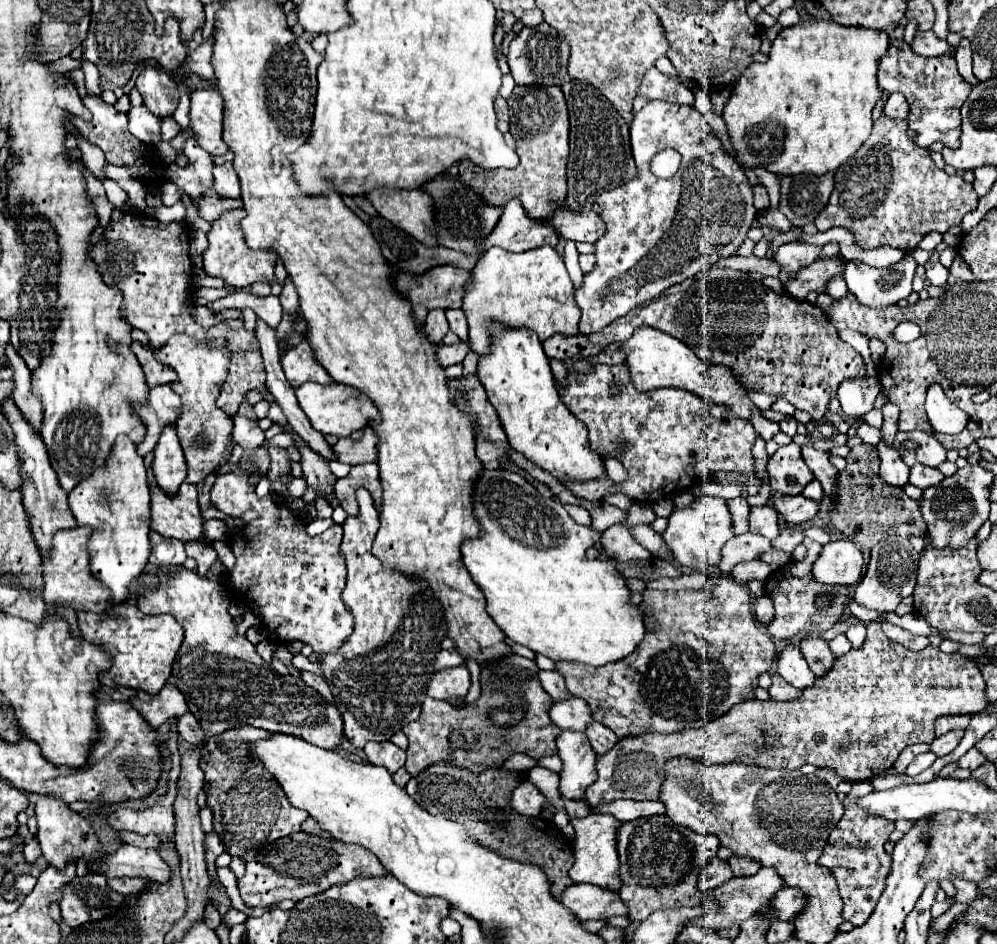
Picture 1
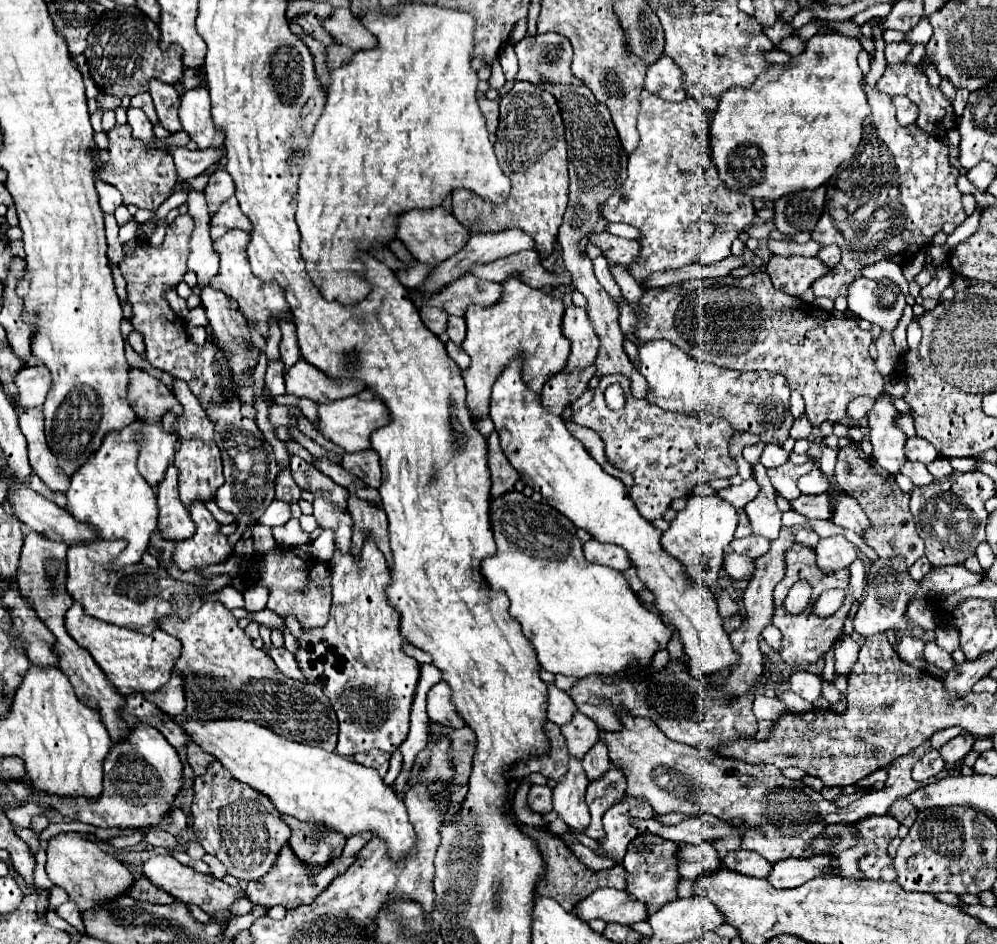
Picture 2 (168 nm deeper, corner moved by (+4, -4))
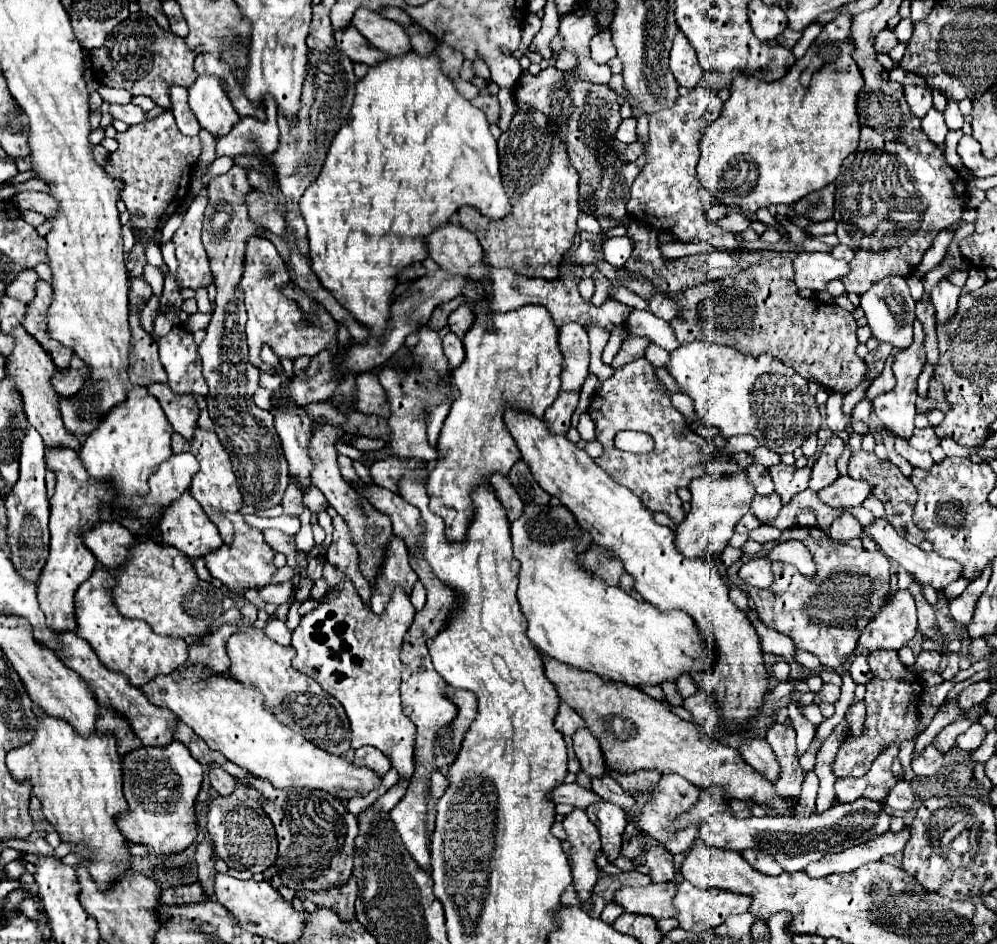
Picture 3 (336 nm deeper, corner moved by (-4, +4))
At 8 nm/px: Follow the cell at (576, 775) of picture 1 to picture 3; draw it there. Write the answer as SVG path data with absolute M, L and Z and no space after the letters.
M578 808L572 814L568 814L562 826L566 830L566 842L570 844L568 860L572 868L572 886L580 902L590 906L592 888L600 876L596 864L596 856L600 852L600 834L586 816L586 812Z

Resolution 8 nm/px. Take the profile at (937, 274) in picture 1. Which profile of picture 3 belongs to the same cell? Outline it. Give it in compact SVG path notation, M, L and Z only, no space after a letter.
M946 278L936 284L936 288L932 290L932 296L930 296L930 300L936 308L936 326L938 324L948 324L950 318L954 318L960 292L962 290L956 288L954 284L950 284Z

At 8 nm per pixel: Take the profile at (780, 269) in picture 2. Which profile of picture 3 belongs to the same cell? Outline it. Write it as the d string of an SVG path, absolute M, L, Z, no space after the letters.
M800 252L794 258L794 284L798 288L824 292L830 280L840 280L848 272L848 262L824 252Z

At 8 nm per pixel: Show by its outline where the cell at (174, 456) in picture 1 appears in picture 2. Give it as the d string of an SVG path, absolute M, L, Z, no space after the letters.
M174 464L166 468L164 478L158 484L158 510L158 526L164 538L170 538L174 542L190 538L190 534L194 532L194 522L190 520L186 506L178 498L178 468Z

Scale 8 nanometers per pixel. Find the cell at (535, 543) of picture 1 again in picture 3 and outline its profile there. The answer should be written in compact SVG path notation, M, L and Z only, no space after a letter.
M526 506L522 518L510 526L514 542L514 558L520 562L518 602L528 620L528 638L538 650L556 658L558 662L598 674L608 682L622 682L626 686L660 686L662 682L676 682L680 674L708 672L716 660L714 640L702 638L696 622L678 610L660 612L650 602L638 602L618 586L606 586L580 566L576 566L574 546L582 536L574 516L564 506Z

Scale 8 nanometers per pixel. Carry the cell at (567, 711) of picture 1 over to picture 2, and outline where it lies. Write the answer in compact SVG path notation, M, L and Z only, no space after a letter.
M574 712L572 720L564 724L560 730L562 736L566 738L568 752L574 754L576 758L582 758L586 750L590 750L590 746L594 746L594 742L598 742L600 738L600 730L596 728L596 724L580 712Z

